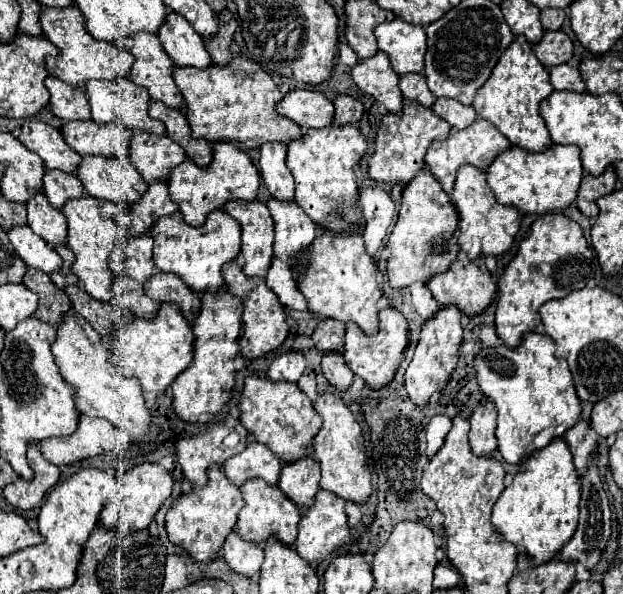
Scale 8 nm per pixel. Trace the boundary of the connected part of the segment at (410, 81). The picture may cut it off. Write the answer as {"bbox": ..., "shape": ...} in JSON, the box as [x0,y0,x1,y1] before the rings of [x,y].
{"bbox":[400,73,436,107],"shape":[[[406,73],[404,77],[400,77],[400,91],[406,99],[420,101],[424,107],[432,107],[432,103],[436,101],[436,97],[434,97],[434,93],[430,93],[422,73]]]}

